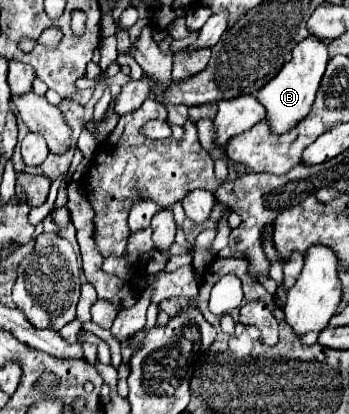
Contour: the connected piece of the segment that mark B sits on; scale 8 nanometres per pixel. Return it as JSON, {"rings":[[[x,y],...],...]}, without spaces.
{"rings":[[[307,36],[305,42],[299,42],[291,54],[293,58],[279,70],[279,74],[257,92],[257,100],[267,108],[267,120],[277,134],[291,130],[301,118],[307,116],[329,60],[327,44],[315,36]]]}

